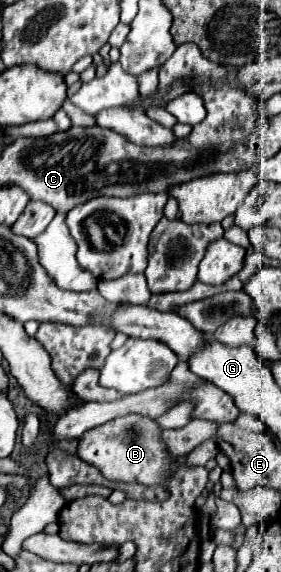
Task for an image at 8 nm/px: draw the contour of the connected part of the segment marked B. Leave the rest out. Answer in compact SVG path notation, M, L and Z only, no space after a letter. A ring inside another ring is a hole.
M129 414L83 434L83 438L79 440L77 456L87 464L97 466L105 478L117 482L159 484L159 474L163 474L163 466L171 466L171 462L175 462L159 454L159 434L161 428L155 424L155 420L139 418L139 414Z

